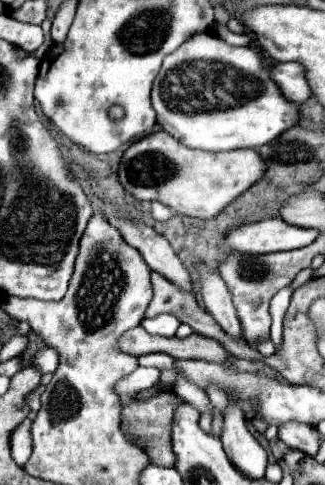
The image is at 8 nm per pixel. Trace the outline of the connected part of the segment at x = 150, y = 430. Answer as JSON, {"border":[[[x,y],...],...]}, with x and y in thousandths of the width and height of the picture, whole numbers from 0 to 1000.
{"border":[[[486,808],[474,821],[437,825],[437,829],[394,829],[375,841],[375,878],[388,882],[394,907],[412,915],[431,915],[455,940],[462,953],[505,965],[535,965],[542,936],[529,932],[529,866],[535,866],[535,841],[560,829],[535,808]]]}

